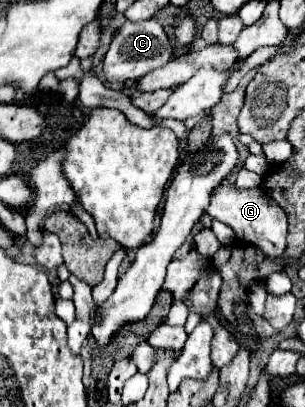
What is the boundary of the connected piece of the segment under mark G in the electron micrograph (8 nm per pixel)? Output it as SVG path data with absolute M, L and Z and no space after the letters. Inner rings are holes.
M224 183L222 187L218 187L218 191L214 191L214 199L210 207L206 209L206 213L212 219L222 219L222 223L234 229L238 239L258 247L268 259L280 261L286 255L288 217L284 209L278 203L274 203L274 199L266 195L262 189L258 187L256 189L236 189L234 185Z

